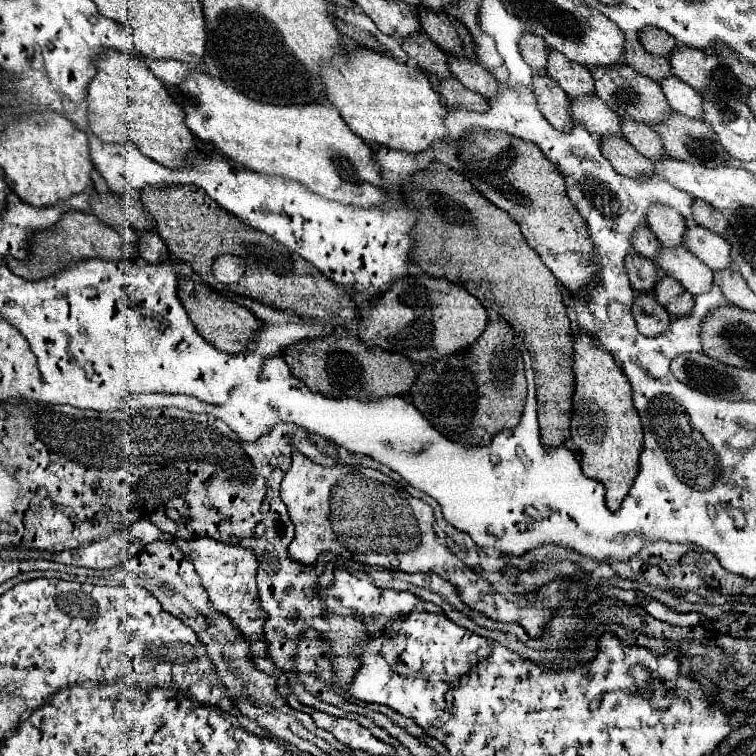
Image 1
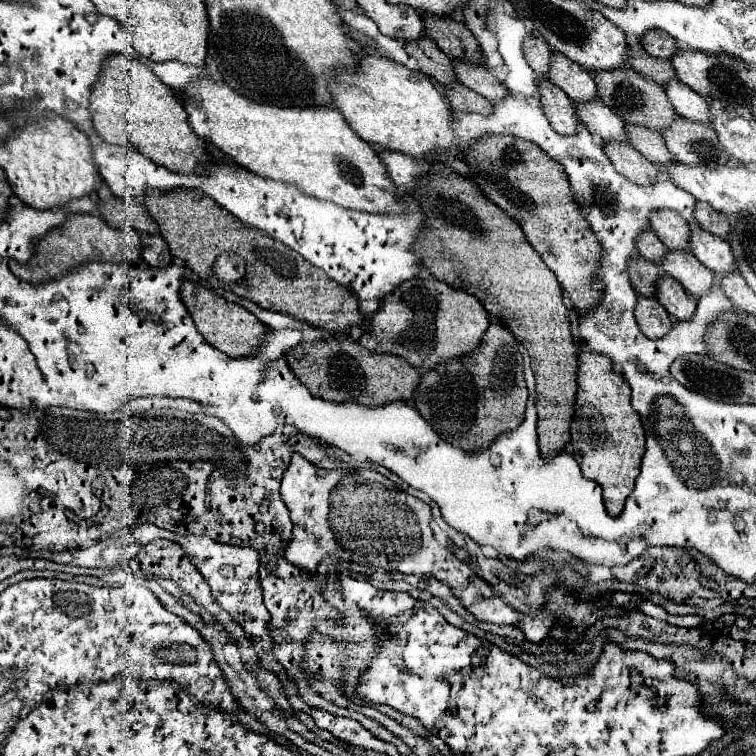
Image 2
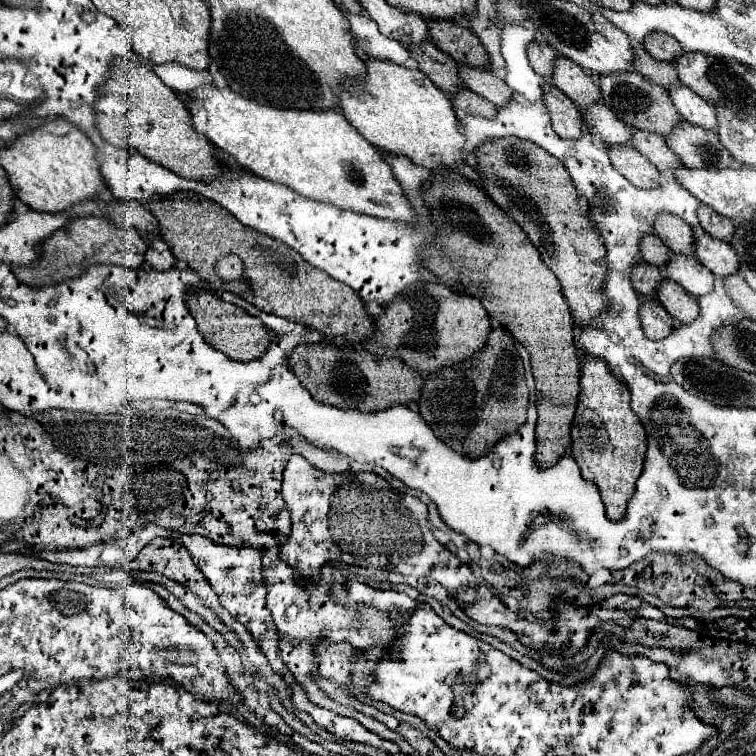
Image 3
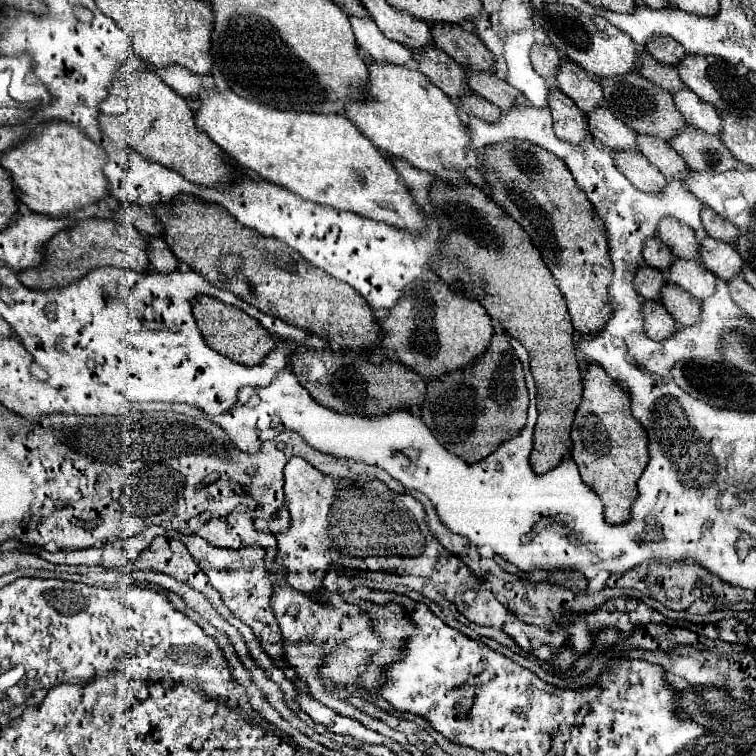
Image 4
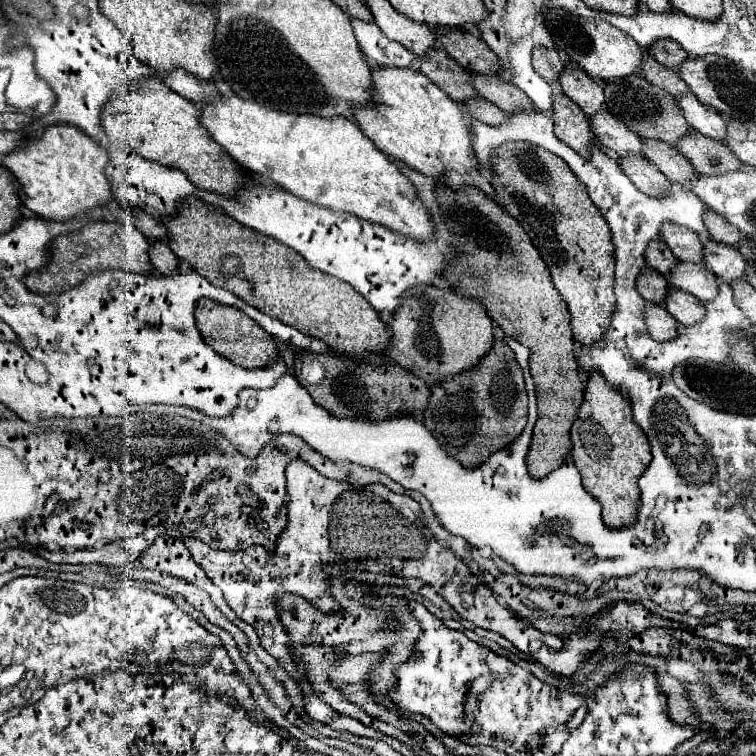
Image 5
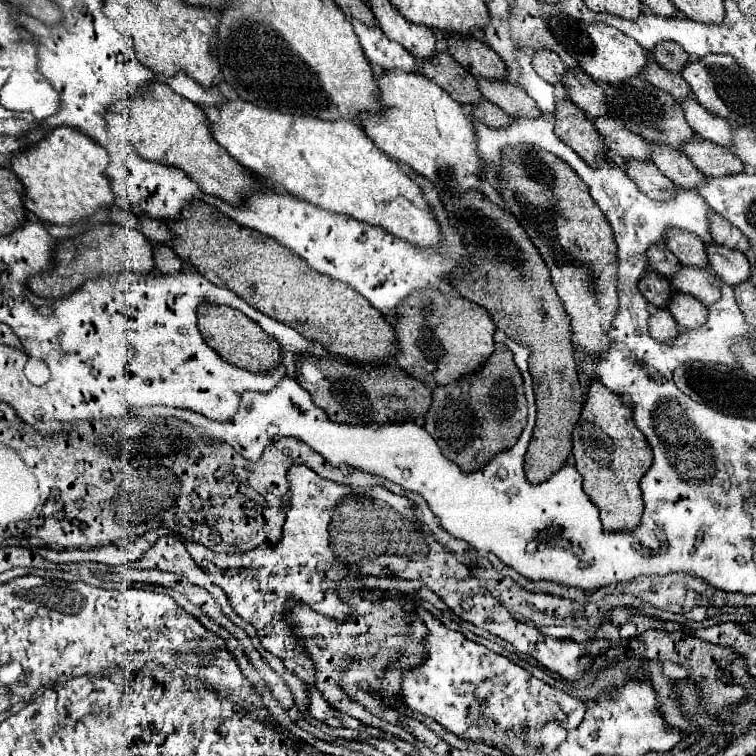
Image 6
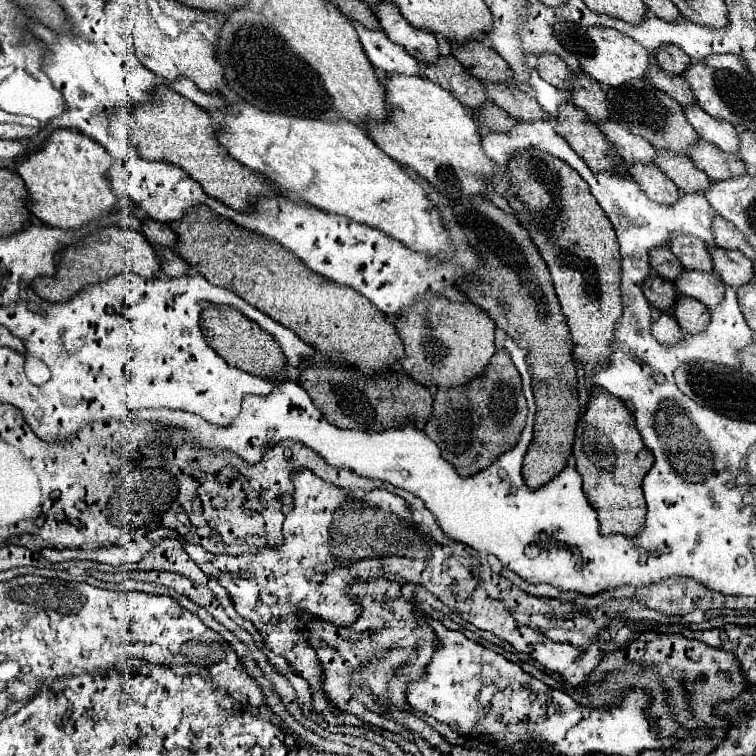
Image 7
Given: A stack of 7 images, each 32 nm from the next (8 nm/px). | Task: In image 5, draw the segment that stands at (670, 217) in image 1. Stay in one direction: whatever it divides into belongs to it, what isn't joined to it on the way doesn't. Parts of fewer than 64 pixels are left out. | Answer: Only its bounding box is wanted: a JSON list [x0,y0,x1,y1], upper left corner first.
[660,224,702,262]

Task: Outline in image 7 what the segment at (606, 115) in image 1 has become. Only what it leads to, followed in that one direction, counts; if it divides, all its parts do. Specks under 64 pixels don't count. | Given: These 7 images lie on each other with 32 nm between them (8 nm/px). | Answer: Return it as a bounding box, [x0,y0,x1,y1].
[596,120,654,164]

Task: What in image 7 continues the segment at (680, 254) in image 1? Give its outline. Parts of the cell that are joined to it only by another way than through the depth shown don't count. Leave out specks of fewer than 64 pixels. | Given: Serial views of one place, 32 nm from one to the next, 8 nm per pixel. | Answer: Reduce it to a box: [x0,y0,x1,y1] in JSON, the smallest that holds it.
[674,270,724,308]

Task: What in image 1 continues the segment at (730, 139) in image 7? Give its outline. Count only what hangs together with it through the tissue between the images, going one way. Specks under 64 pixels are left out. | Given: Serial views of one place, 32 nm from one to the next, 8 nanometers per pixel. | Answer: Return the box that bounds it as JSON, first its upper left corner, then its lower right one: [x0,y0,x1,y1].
[658,76,702,118]

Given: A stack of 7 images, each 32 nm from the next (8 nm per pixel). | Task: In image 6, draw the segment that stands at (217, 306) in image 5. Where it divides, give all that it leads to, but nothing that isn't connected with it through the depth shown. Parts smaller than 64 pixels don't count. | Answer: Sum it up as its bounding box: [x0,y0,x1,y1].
[198,302,282,372]

